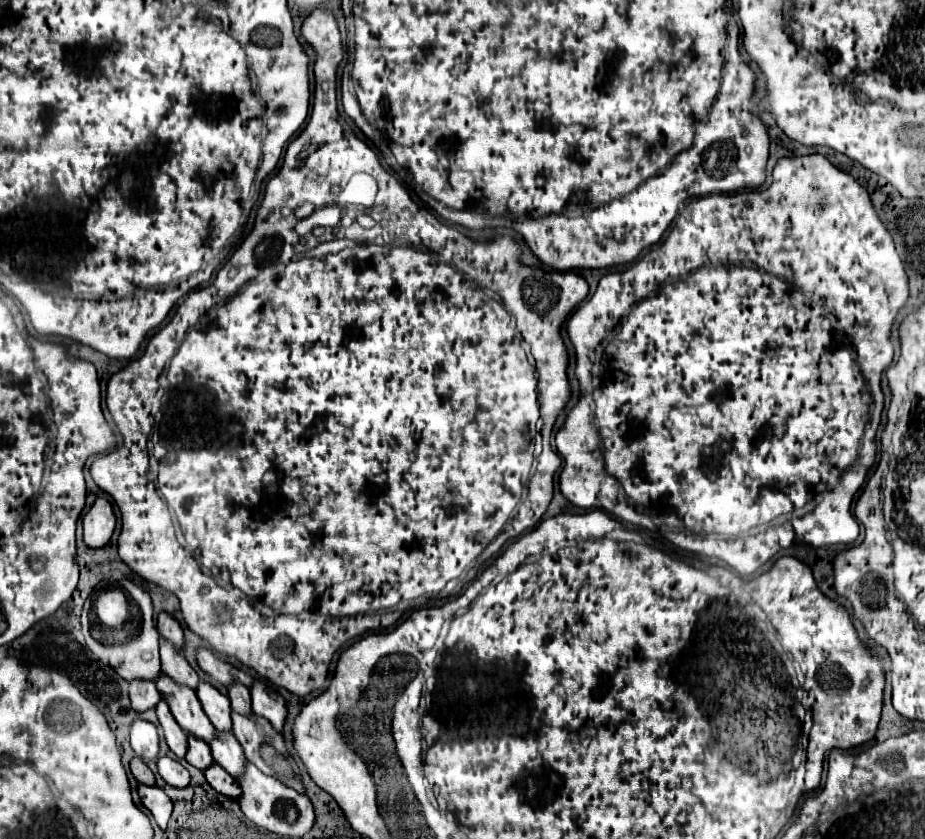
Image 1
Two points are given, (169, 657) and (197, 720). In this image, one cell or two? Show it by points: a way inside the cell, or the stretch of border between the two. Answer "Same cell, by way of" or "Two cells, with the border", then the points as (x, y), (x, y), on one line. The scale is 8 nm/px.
Two cells, with the border (161, 672), (166, 674), (172, 680), (172, 683), (188, 686), (196, 691)

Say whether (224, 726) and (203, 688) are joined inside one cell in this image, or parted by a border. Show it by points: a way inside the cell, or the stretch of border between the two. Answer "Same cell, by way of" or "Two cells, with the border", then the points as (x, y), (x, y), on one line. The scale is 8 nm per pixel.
Same cell, by way of (214, 708)

